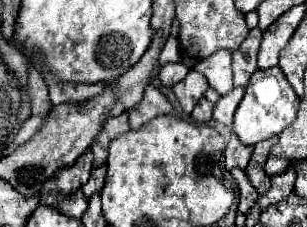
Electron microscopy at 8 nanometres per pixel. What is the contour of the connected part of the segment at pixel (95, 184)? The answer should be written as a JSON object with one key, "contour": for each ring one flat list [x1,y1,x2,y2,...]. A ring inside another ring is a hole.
{"contour":[[106,165,92,169,88,183,84,183,84,185,82,185,82,193,84,193,86,197,90,197,92,193,100,191,100,189,102,189,102,185,104,185,104,175,106,175]]}

